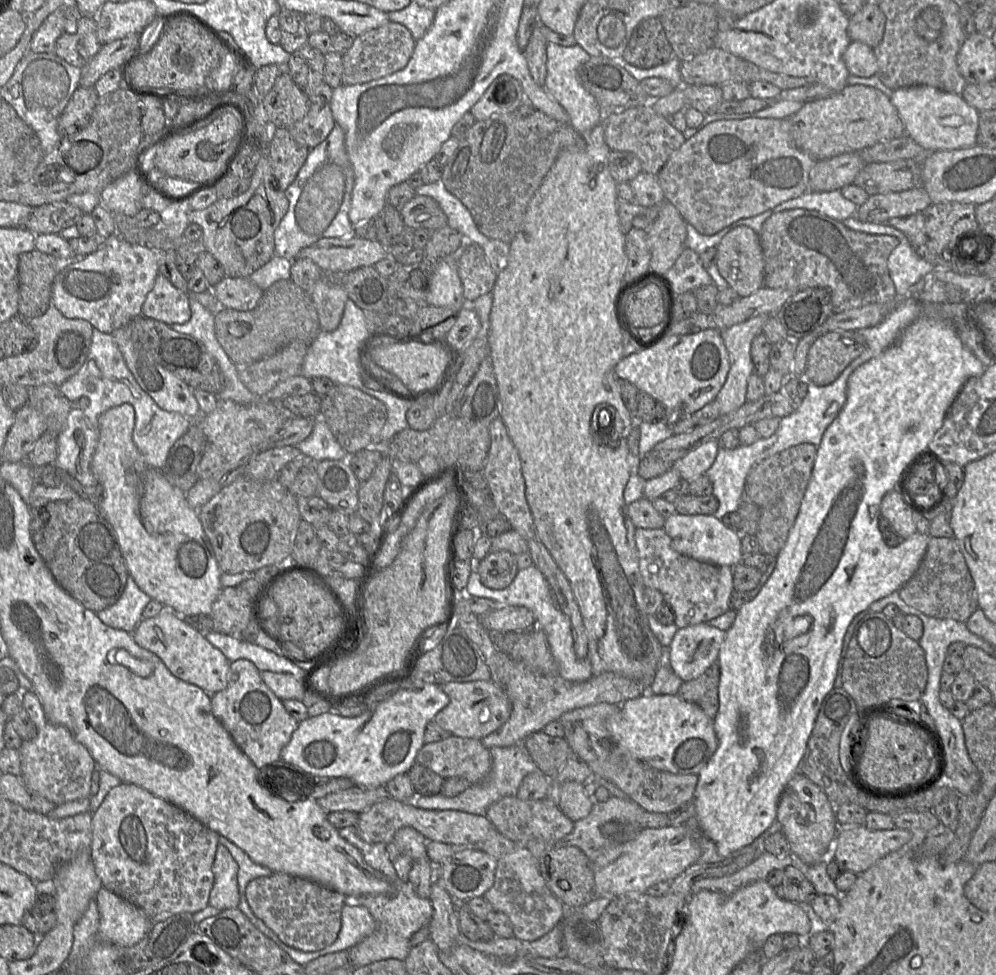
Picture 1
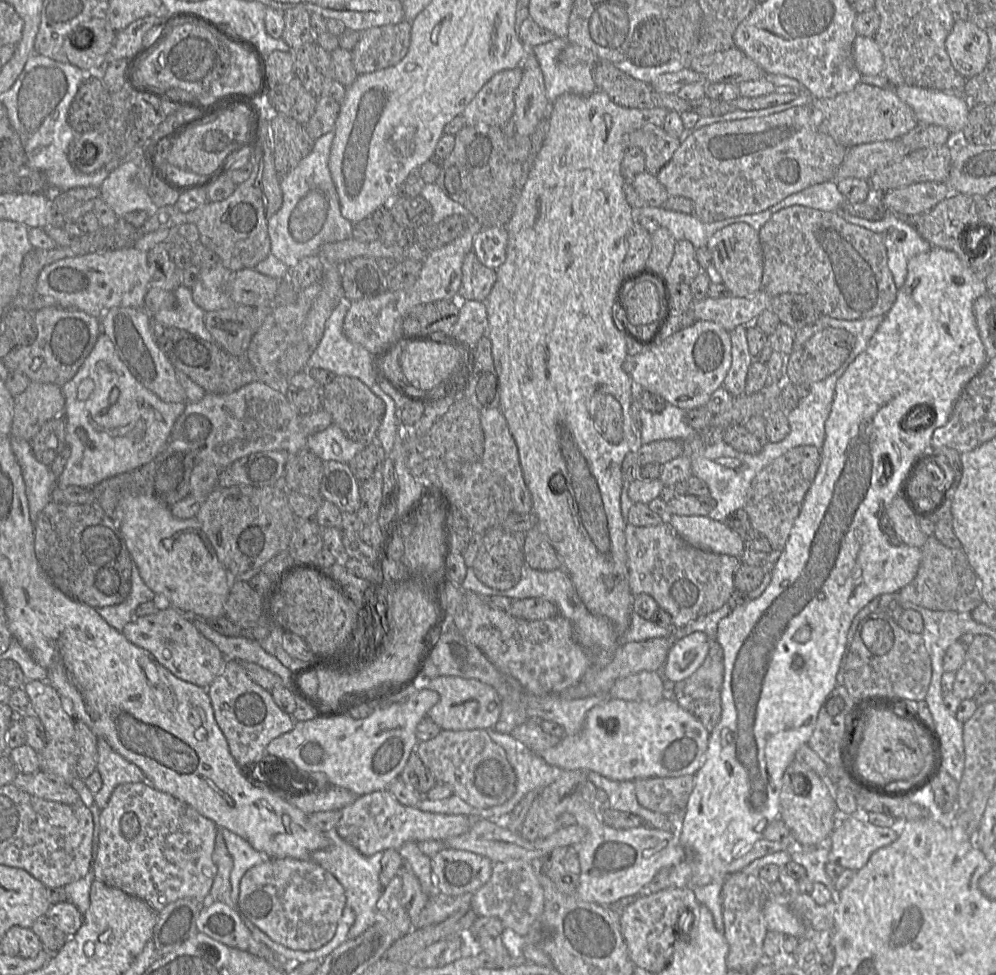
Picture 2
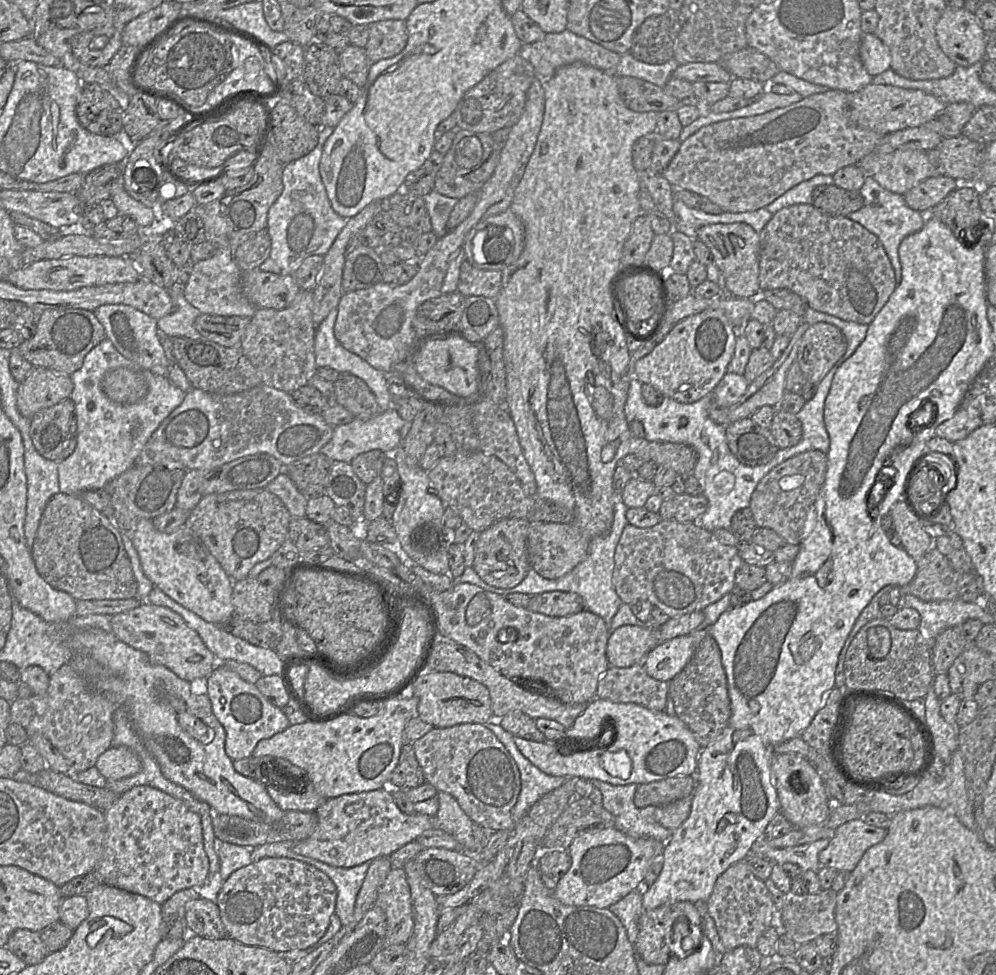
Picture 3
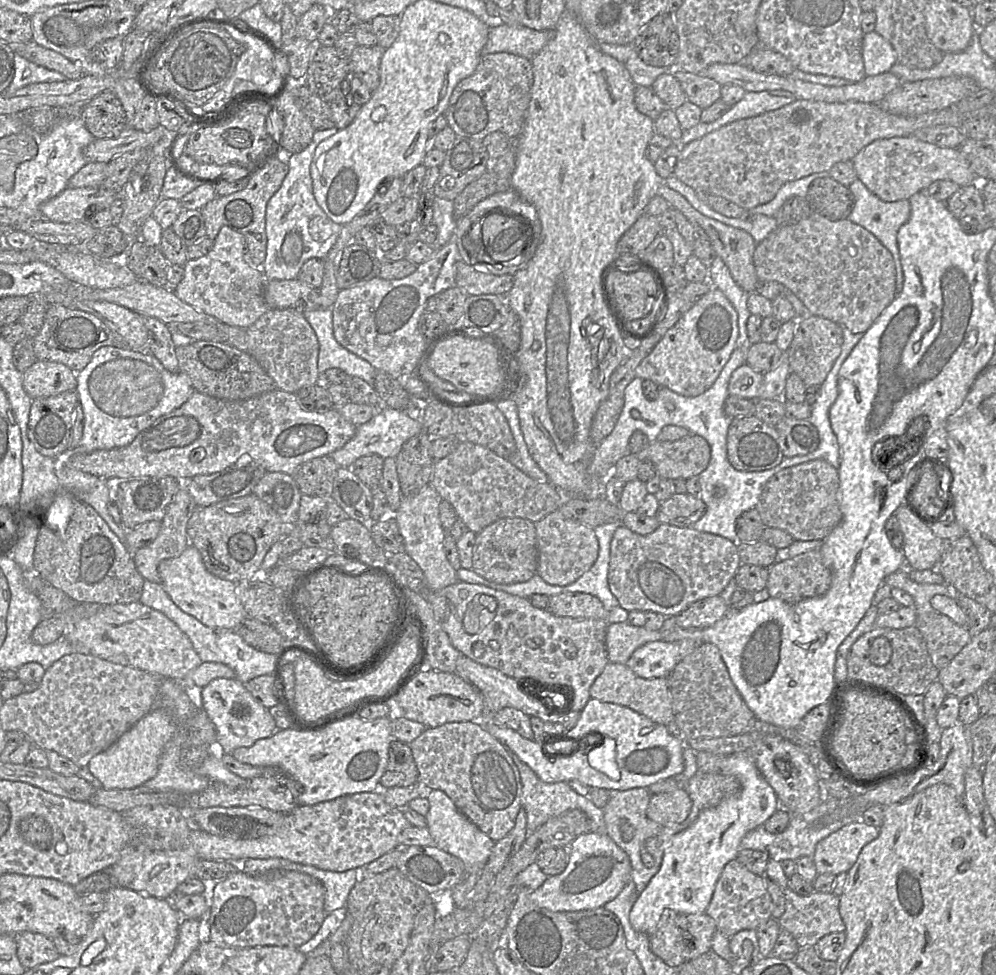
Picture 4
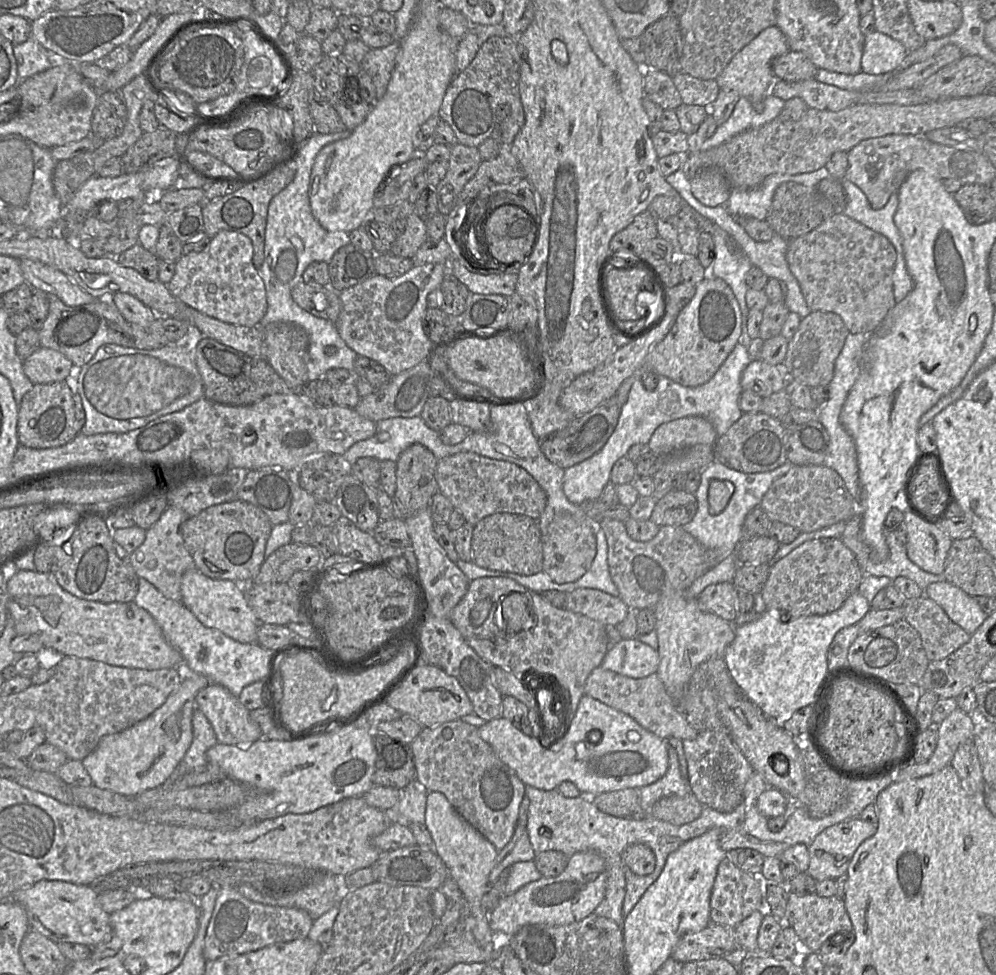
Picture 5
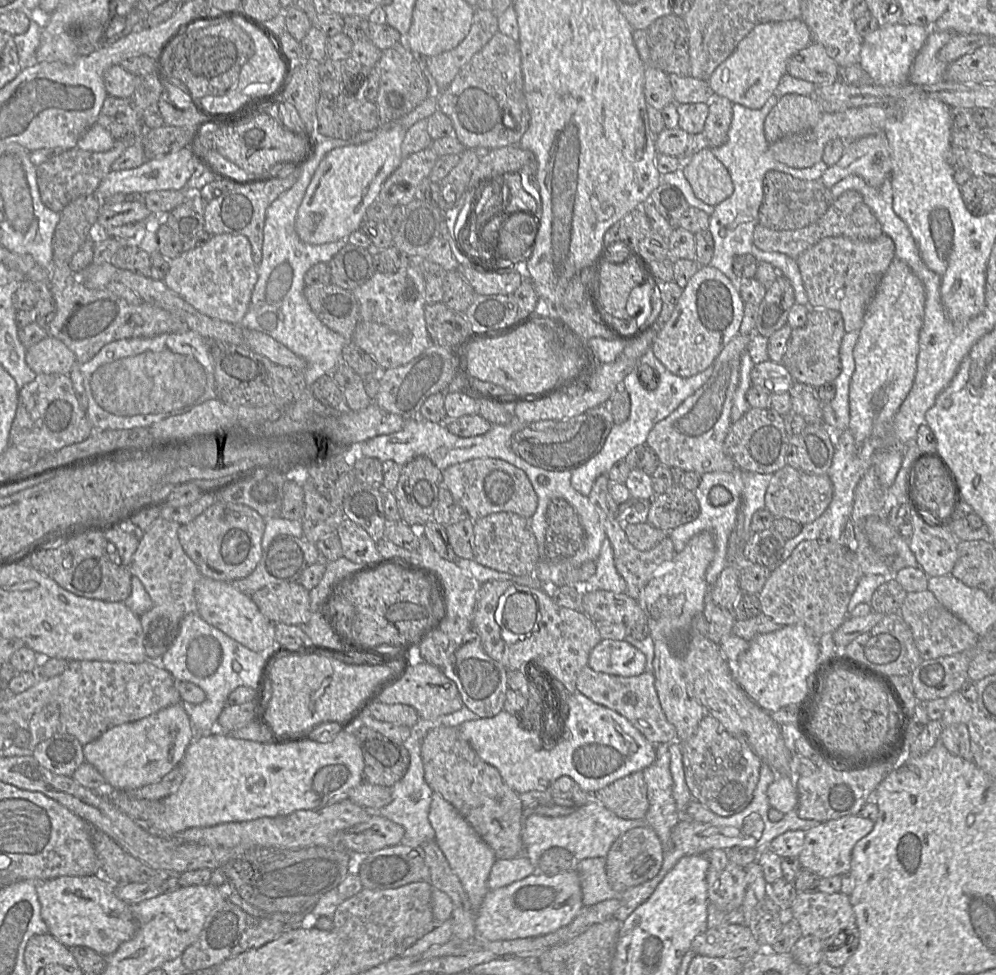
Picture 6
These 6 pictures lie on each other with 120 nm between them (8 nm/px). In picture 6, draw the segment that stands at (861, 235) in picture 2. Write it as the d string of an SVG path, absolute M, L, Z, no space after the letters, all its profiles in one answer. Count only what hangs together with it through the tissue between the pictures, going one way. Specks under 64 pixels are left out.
M884 233L873 240L826 237L803 252L797 259L810 309L838 311L847 333L859 331L876 289L895 259L894 241Z

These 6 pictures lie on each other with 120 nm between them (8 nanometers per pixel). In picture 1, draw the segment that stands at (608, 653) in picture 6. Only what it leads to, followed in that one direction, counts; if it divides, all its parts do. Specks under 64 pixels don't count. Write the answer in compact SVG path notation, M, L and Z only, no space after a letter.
M708 623L677 629L668 647L668 665L682 681L699 677L717 661L725 635Z

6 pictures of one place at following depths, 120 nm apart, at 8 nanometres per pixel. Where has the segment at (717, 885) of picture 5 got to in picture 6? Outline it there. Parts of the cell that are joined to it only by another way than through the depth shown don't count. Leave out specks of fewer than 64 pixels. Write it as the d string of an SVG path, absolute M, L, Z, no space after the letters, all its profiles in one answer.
M722 849L694 855L705 855L709 861L706 873L708 903L724 912L740 908L746 891L745 868L732 863Z

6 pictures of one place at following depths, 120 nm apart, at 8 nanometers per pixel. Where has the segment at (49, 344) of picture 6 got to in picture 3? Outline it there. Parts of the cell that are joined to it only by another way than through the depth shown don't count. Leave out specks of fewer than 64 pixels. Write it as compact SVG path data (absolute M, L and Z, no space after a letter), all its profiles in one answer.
M34 367L17 390L17 407L22 416L31 419L37 412L70 398L71 377L43 367Z

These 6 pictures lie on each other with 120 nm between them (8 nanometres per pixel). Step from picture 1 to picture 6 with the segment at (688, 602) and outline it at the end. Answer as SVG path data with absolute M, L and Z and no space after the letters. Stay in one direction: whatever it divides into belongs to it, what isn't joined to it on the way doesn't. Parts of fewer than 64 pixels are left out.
M607 474L600 475L595 480L588 498L594 506L606 533L606 537L610 540L612 545L616 570L627 584L626 594L638 600L641 591L653 577L654 572L662 563L671 561L676 551L674 550L673 542L669 536L666 536L660 543L648 551L639 551L631 545L627 539L623 522L618 516L614 516L608 508L607 493L609 492L609 482L610 480Z

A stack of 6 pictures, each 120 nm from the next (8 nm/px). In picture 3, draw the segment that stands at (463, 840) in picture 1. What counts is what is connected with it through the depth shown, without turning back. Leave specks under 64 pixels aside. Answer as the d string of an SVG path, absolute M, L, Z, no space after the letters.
M385 789L345 794L326 799L315 811L317 826L307 838L298 841L293 851L328 865L349 868L390 856L402 846L416 840L426 830L437 828L435 816L403 813Z

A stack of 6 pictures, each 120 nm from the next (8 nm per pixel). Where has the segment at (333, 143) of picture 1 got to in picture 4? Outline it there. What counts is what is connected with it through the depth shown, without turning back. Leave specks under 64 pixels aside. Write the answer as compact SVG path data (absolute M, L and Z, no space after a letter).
M336 127L316 130L305 150L285 155L288 174L266 207L267 255L263 265L266 280L297 279L306 261L312 258L324 260L337 241L343 225L333 222L318 205L313 194L311 163L318 145L338 131Z

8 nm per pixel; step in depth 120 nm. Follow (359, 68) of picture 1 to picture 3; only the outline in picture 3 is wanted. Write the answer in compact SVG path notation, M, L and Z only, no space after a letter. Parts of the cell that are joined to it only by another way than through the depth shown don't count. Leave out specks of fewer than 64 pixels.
M383 20L369 25L369 40L364 47L371 63L392 58L407 45L406 20Z

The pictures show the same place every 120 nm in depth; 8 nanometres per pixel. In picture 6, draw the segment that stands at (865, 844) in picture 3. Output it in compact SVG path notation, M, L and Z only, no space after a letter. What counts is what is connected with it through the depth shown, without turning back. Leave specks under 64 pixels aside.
M846 815L838 819L821 822L805 832L803 848L798 861L803 869L817 874L821 878L842 875L850 871L852 849L855 844L868 835L875 822L857 815Z

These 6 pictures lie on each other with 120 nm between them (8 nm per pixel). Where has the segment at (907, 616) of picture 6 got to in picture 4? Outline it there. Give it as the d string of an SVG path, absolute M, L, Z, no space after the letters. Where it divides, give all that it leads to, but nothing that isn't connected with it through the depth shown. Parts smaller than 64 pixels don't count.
M938 611L918 613L915 626L926 642L934 666L939 670L946 666L972 637L967 627L956 624Z

